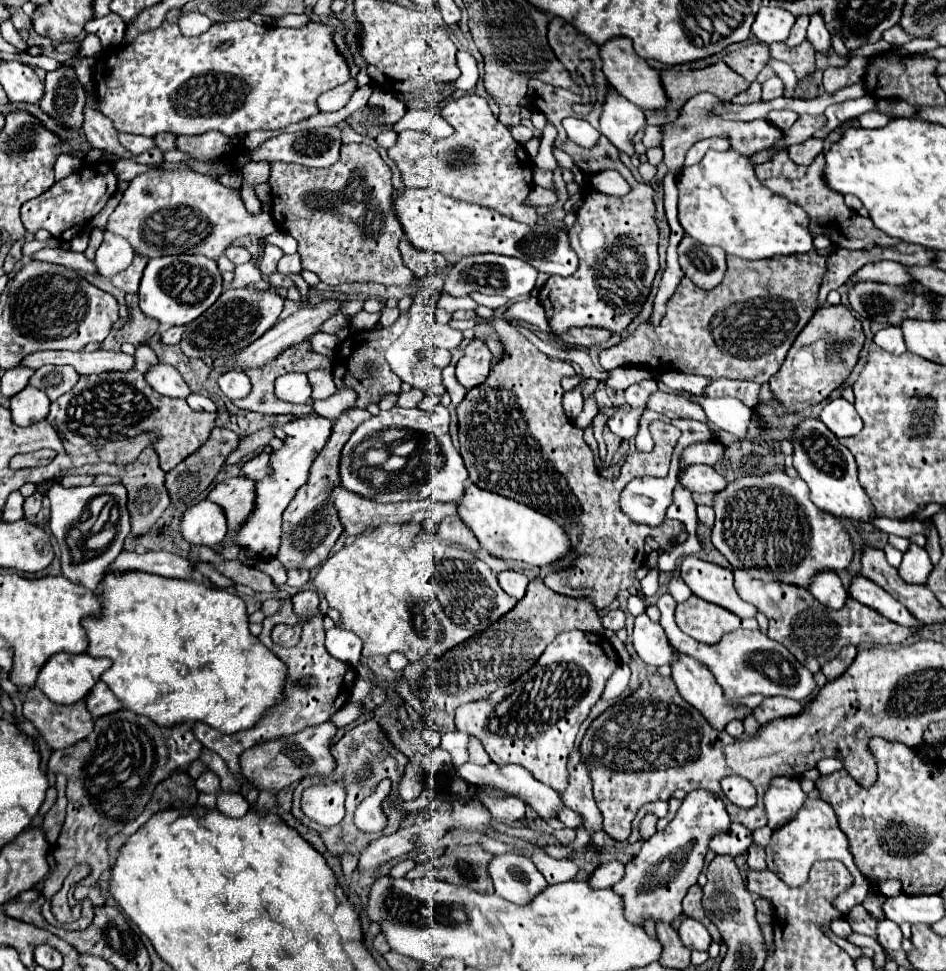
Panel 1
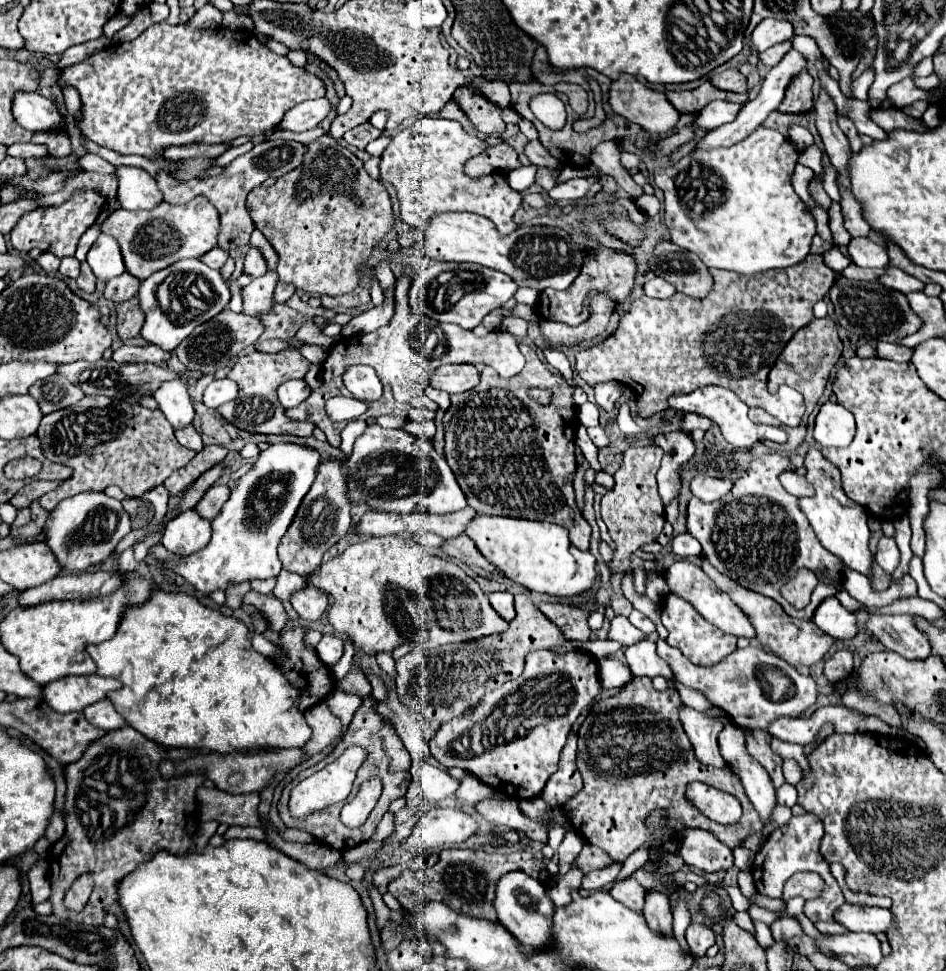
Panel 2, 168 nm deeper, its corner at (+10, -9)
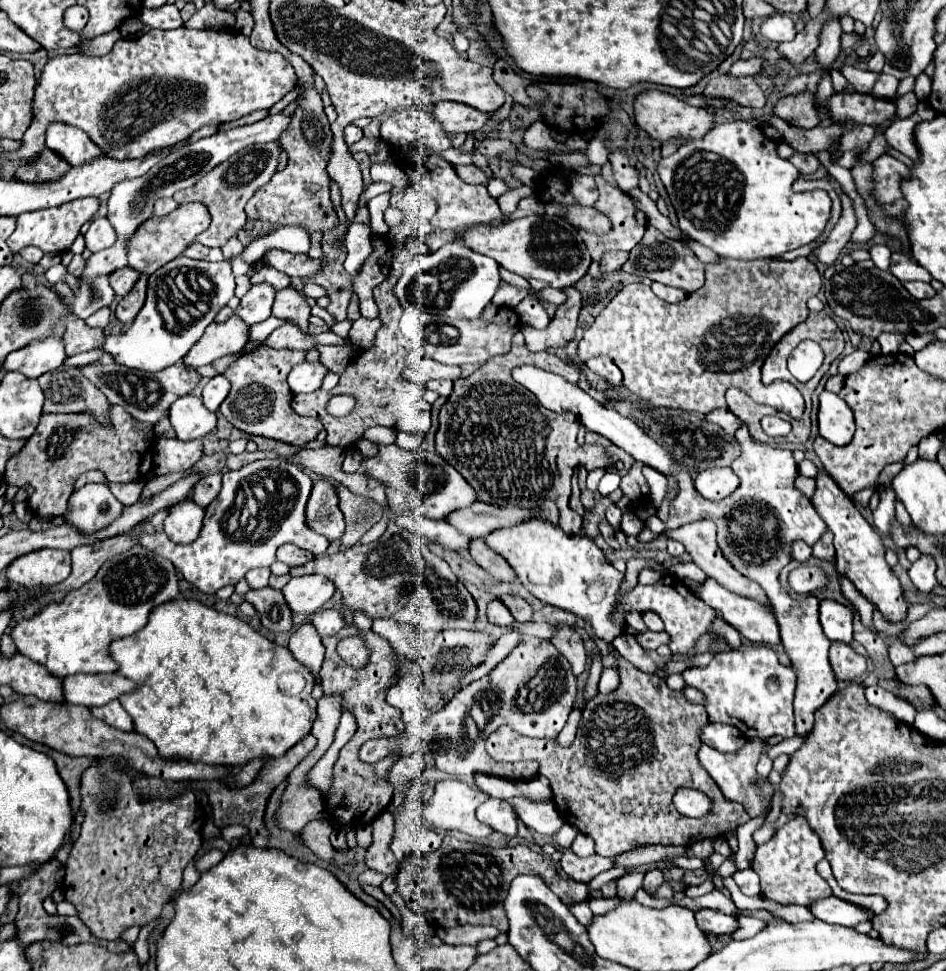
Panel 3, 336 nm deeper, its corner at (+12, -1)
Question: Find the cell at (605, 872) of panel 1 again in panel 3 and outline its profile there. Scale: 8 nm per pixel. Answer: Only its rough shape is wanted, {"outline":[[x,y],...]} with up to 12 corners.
{"outline":[[626,874],[616,880],[618,896],[632,900],[642,888],[644,874]]}

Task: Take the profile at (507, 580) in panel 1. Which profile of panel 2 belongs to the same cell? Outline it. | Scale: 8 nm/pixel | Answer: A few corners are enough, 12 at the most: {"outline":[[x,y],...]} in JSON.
{"outline":[[490,592],[492,608],[510,622],[514,618],[514,594]]}

